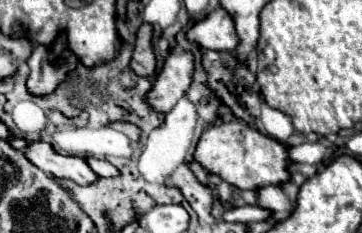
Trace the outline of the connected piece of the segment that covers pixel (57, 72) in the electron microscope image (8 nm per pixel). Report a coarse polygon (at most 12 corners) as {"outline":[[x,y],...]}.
{"outline":[[66,33],[28,59],[28,91],[52,93],[76,67]]}

